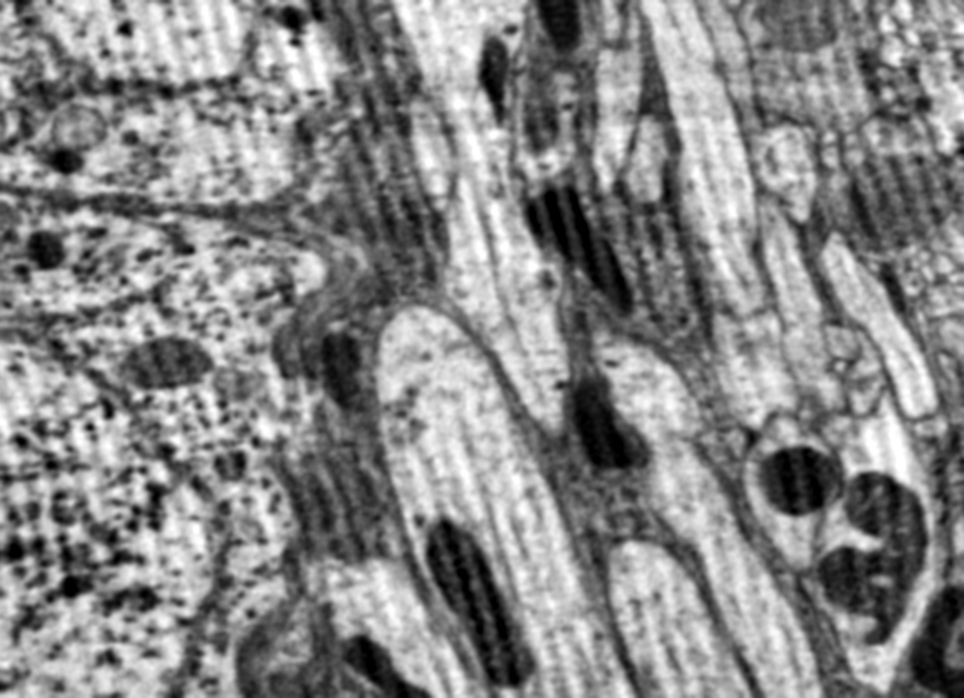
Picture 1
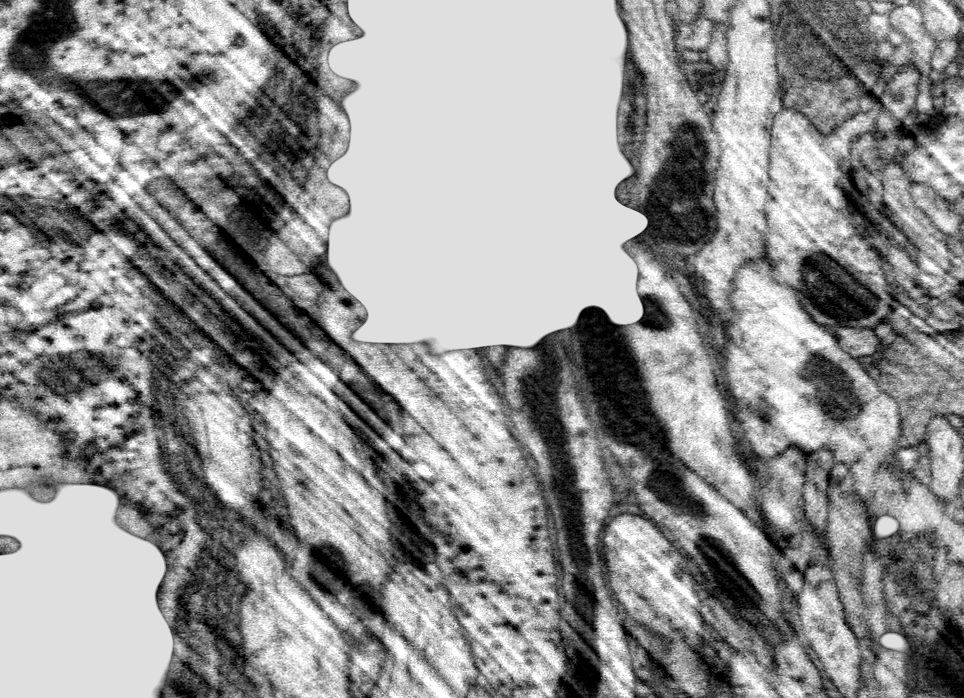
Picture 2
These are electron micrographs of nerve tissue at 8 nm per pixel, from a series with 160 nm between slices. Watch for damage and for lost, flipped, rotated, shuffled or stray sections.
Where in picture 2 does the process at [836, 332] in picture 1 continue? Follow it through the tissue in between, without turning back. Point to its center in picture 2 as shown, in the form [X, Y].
[859, 342]

